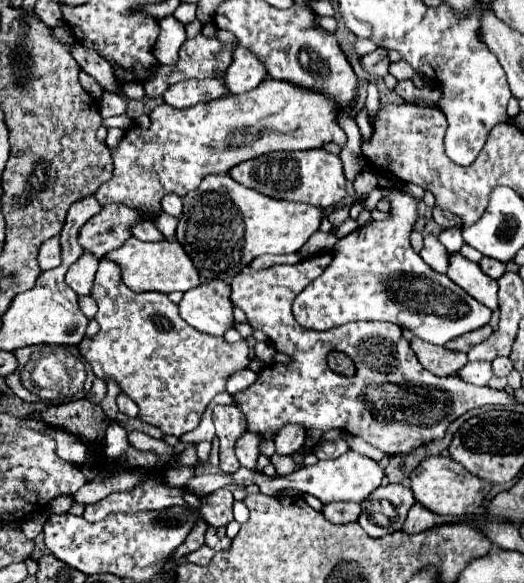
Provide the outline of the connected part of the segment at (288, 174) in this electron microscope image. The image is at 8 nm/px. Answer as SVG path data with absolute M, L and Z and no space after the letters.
M324 148L302 152L270 152L234 166L228 174L246 188L254 188L266 196L288 202L306 202L310 206L318 206L320 210L336 204L346 194L342 162L338 156L326 152Z

